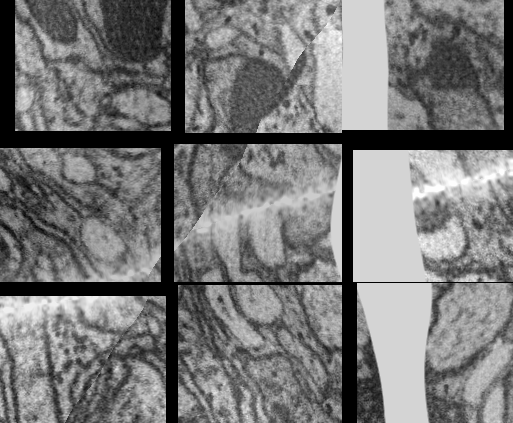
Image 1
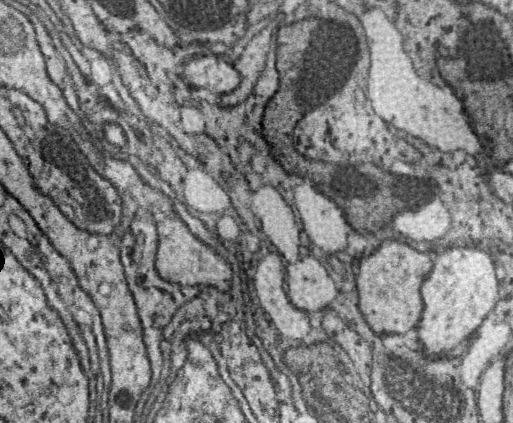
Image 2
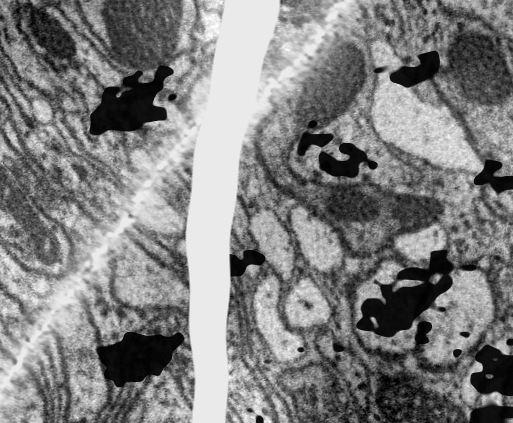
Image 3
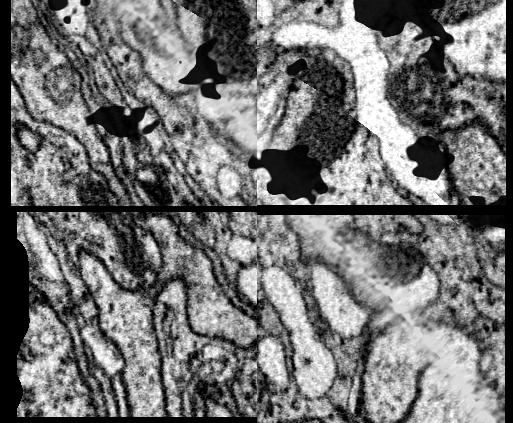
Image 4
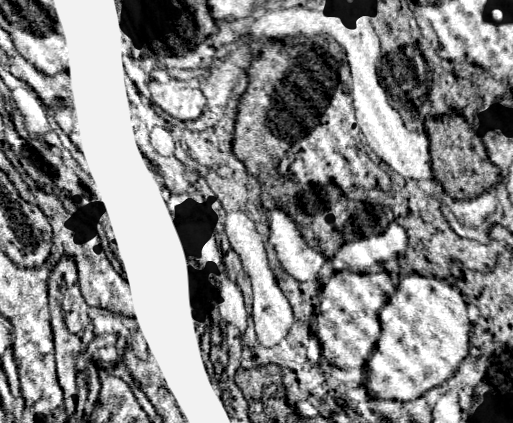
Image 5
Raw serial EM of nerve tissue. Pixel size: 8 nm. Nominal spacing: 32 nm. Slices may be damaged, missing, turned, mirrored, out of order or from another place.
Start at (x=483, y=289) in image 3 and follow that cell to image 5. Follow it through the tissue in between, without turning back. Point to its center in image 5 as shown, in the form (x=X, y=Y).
(x=427, y=327)

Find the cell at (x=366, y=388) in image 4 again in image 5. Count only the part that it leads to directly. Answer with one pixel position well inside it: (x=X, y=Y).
(x=349, y=323)

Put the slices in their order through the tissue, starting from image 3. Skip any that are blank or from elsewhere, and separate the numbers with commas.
3, 2, 1, 4, 5

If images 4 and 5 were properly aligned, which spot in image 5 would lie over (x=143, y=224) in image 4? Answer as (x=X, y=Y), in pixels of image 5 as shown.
(x=31, y=199)

